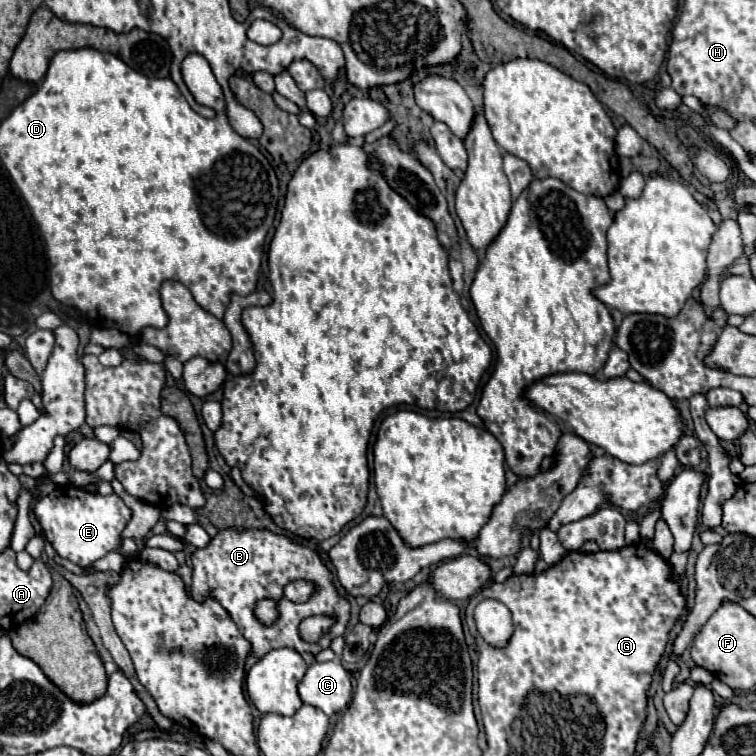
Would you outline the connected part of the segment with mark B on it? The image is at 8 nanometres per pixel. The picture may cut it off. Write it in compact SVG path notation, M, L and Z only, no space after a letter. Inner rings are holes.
M256 528L220 530L206 548L194 550L192 568L194 568L192 598L194 600L208 600L208 598L218 600L222 608L226 608L230 618L238 624L238 628L242 628L242 636L250 640L250 646L252 646L250 654L256 658L262 658L264 654L276 648L292 648L292 650L298 650L300 654L304 652L318 654L330 648L330 642L336 636L344 634L346 624L350 620L350 604L346 598L338 594L336 586L332 584L332 574L322 562L322 558L318 556L318 552L284 534L274 534L270 530L256 530ZM296 580L314 582L316 586L314 596L310 596L308 602L294 604L282 596L282 588ZM262 598L280 600L280 606L278 606L280 620L268 628L264 628L252 614L254 604ZM312 614L330 614L338 620L328 632L328 636L322 638L318 644L308 644L298 634L300 620Z

